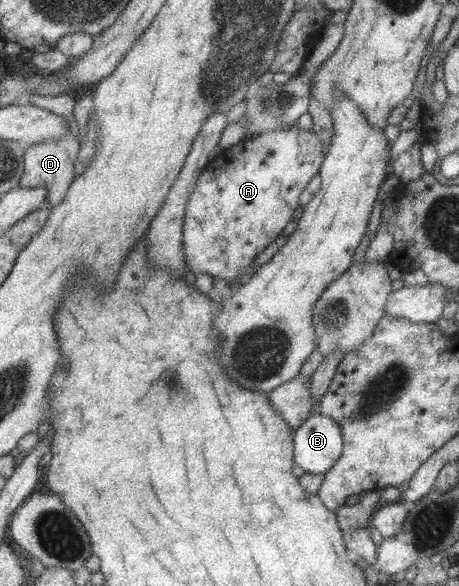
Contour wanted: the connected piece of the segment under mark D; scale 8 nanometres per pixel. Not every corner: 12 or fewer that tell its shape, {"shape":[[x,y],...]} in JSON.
{"shape":[[62,137],[24,147],[18,187],[46,189],[54,208],[76,178],[79,142]]}

